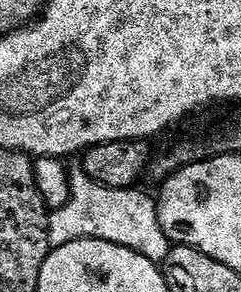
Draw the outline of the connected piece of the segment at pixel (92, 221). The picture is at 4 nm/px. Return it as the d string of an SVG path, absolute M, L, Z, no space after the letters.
M76 177L76 185L68 185L68 202L60 209L51 210L48 218L49 246L65 245L86 239L98 239L106 243L118 243L118 247L130 247L146 259L162 263L168 257L170 242L158 219L157 198L143 193L143 188L115 189L102 187L93 181Z

